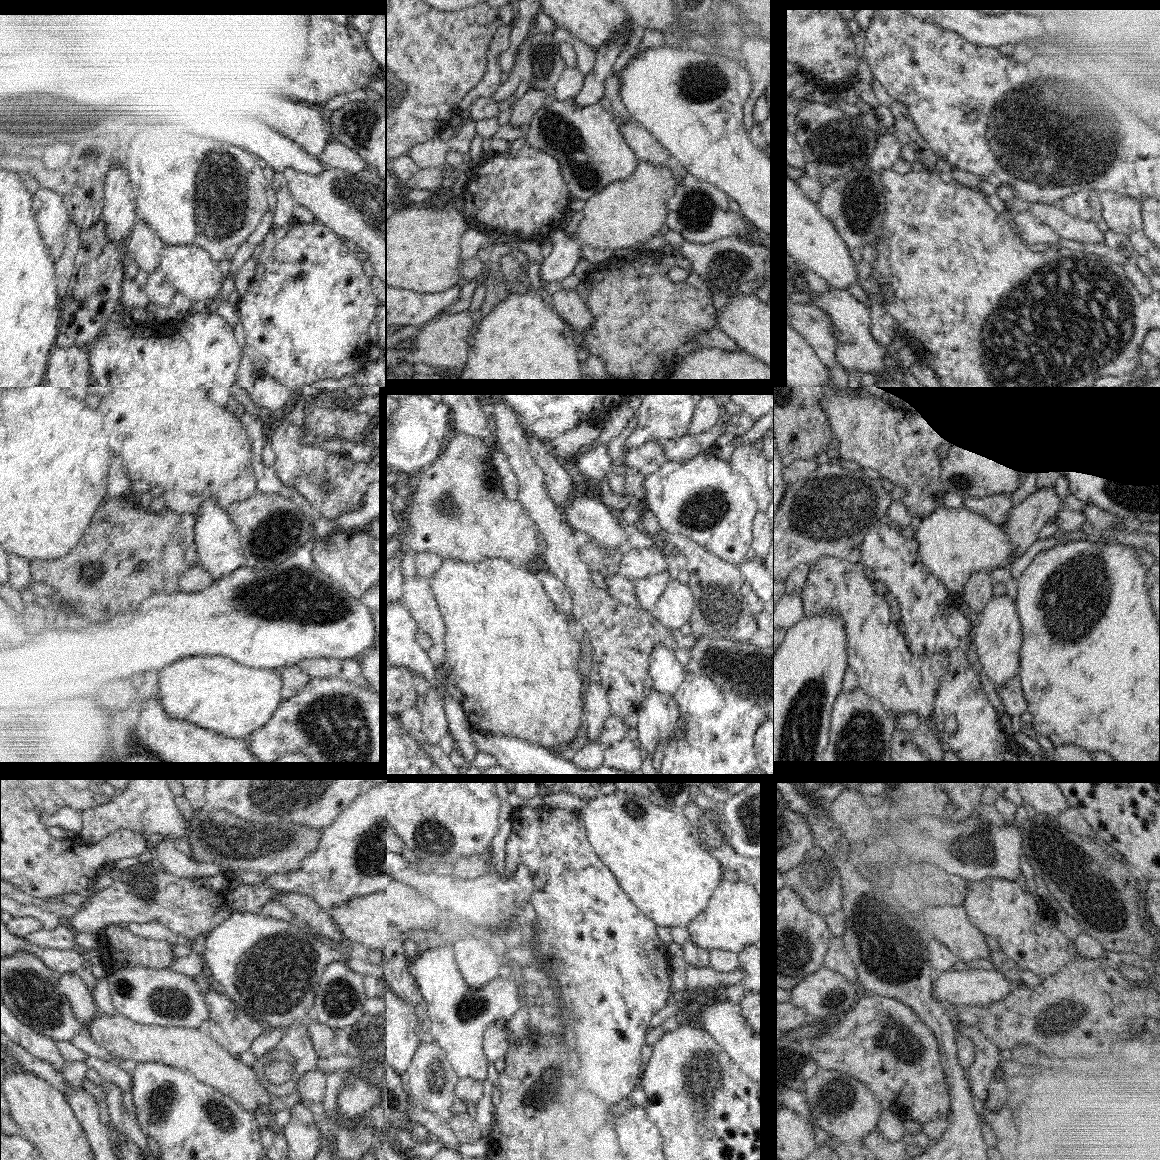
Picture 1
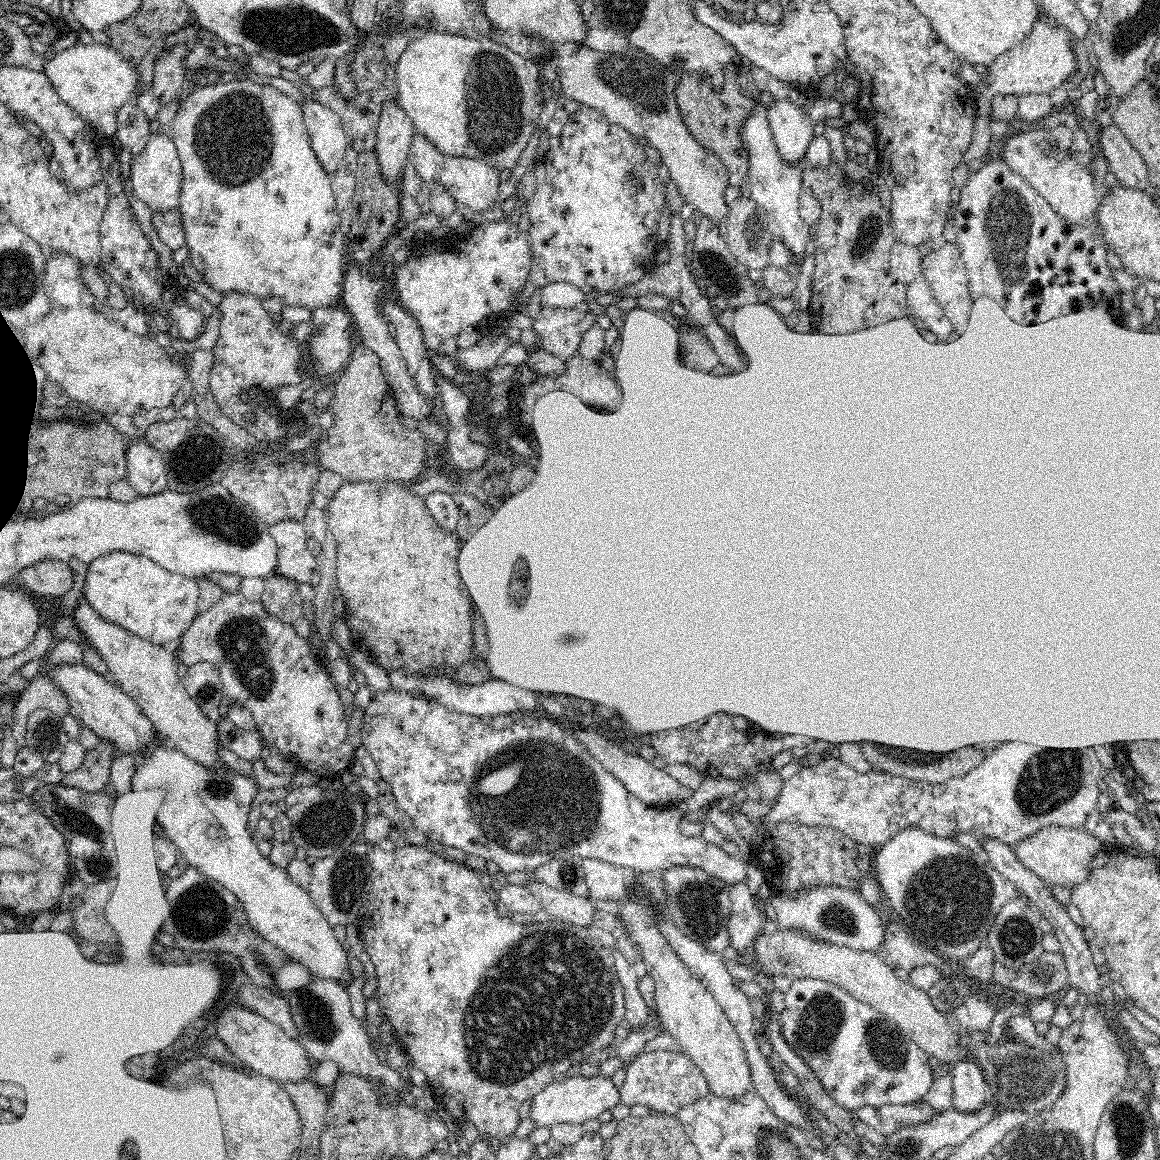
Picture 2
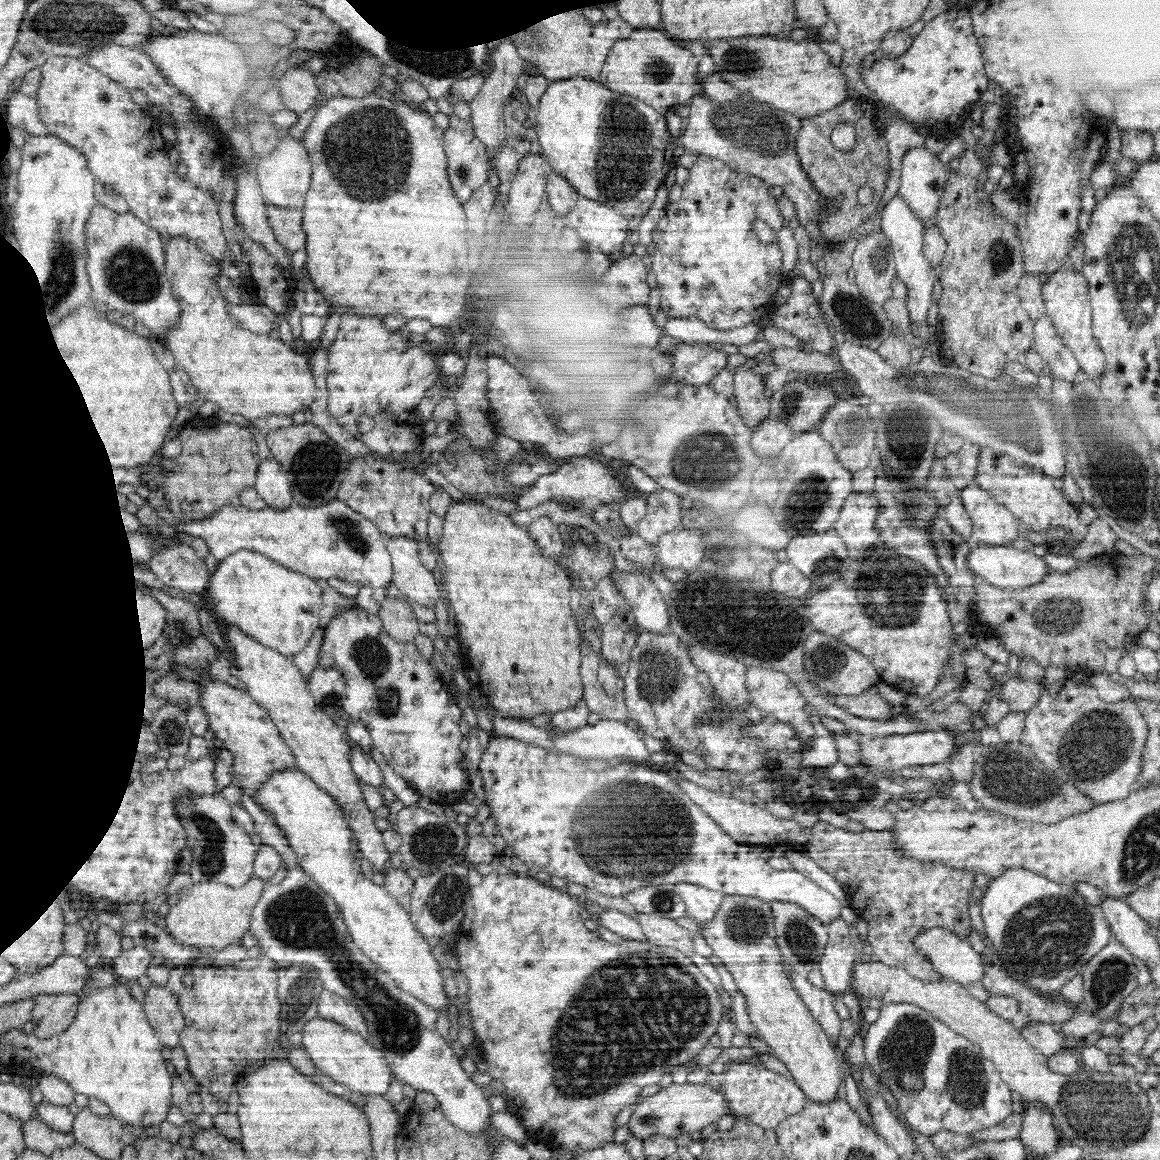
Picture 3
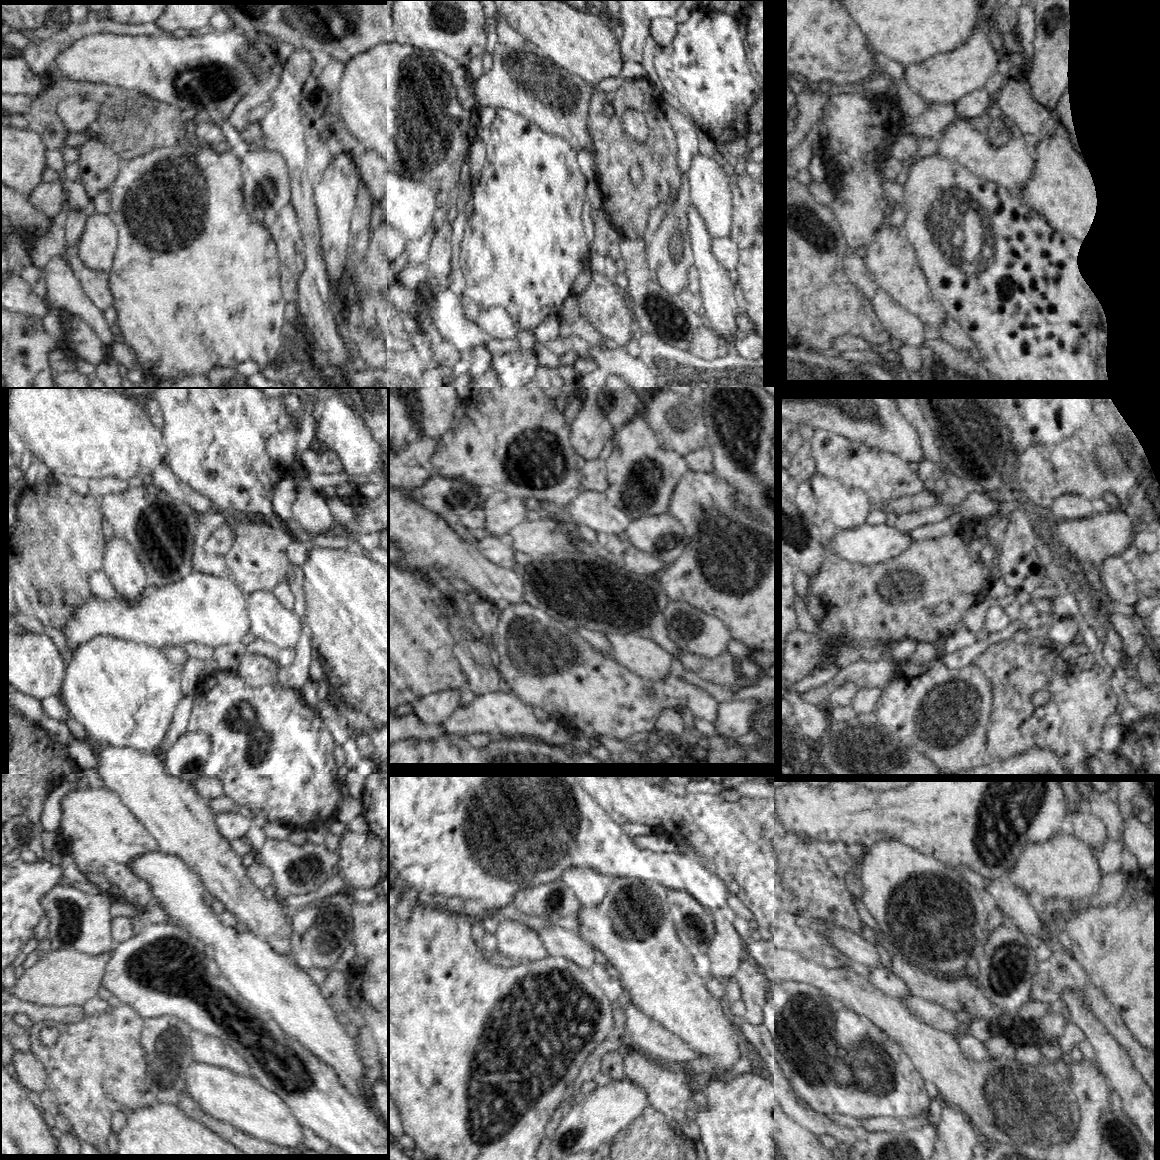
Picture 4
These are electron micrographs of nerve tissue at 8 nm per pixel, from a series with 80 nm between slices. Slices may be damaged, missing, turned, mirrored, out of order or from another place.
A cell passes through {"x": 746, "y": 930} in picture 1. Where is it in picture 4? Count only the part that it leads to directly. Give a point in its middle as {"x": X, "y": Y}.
{"x": 948, "y": 77}

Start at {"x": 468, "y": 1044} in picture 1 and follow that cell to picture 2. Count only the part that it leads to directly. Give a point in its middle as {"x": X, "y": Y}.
{"x": 776, "y": 186}

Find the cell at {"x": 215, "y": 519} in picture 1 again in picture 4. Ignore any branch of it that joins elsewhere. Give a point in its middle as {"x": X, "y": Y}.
{"x": 122, "y": 566}

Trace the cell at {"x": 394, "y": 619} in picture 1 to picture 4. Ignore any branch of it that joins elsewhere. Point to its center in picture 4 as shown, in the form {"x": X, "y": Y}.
{"x": 268, "y": 619}

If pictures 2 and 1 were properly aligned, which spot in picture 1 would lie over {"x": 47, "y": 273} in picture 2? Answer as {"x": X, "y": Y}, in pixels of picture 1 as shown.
{"x": 891, "y": 743}

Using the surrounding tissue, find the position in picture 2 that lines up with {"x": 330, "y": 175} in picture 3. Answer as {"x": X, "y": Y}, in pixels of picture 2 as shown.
{"x": 195, "y": 168}

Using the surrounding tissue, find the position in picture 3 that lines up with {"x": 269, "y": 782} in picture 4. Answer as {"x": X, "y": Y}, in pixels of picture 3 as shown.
{"x": 406, "y": 748}

